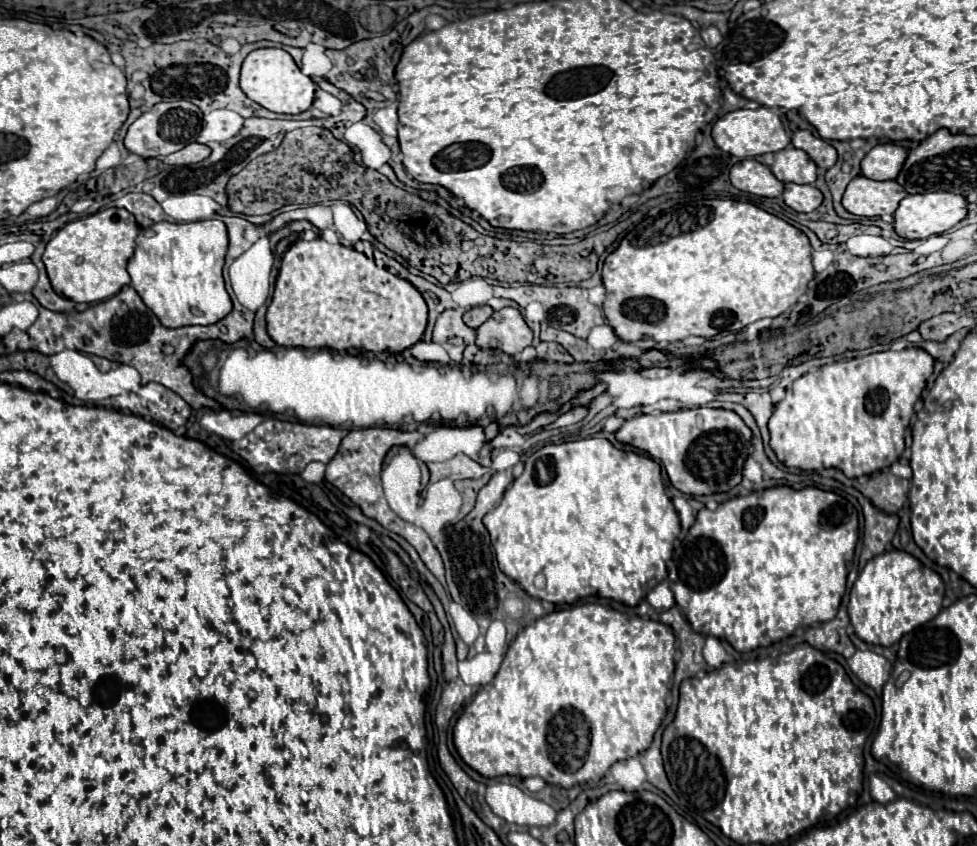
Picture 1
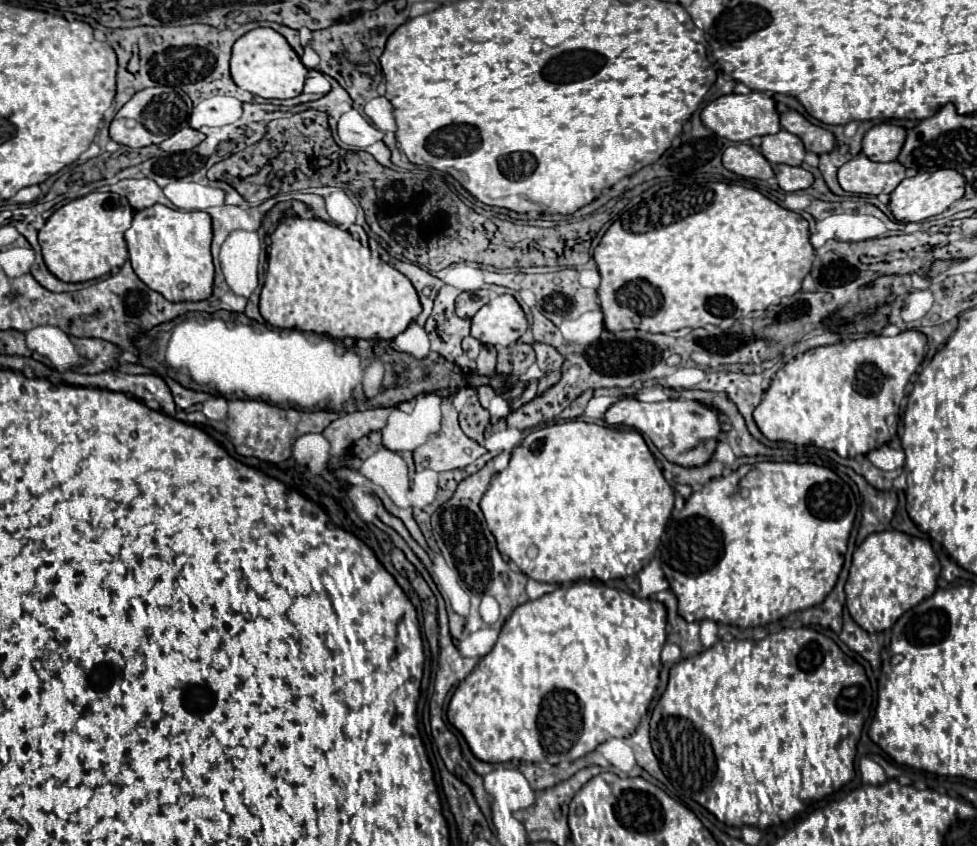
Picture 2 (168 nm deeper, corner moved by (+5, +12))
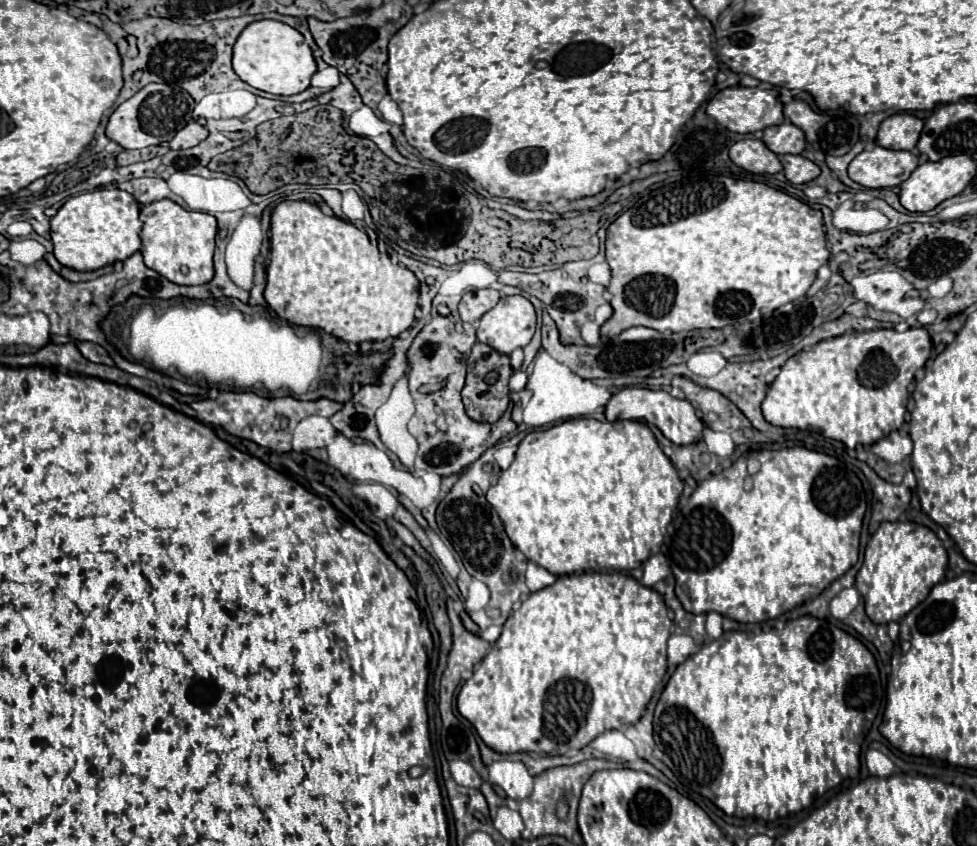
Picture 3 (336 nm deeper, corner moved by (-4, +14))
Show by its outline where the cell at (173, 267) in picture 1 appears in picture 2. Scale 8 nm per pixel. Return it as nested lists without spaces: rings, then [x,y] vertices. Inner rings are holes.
[[[163,204],[135,212],[133,224],[125,232],[133,272],[171,302],[199,302],[211,296],[215,282],[211,238],[213,224],[207,212],[183,212]]]

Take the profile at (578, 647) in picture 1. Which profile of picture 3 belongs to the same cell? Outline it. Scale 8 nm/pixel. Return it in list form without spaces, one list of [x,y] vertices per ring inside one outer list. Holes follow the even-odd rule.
[[[584,572],[584,574],[568,574],[558,576],[558,580],[552,586],[546,586],[538,592],[532,592],[528,598],[522,600],[522,604],[512,612],[512,616],[504,622],[500,638],[490,646],[484,660],[478,664],[478,670],[474,670],[472,678],[464,682],[458,694],[458,712],[476,728],[484,744],[496,752],[510,754],[510,752],[536,752],[536,754],[570,754],[580,748],[584,748],[590,740],[594,740],[598,734],[606,730],[618,730],[628,724],[638,722],[638,718],[644,714],[646,704],[650,702],[656,686],[662,682],[666,674],[666,640],[672,632],[672,620],[668,606],[664,604],[662,596],[642,586],[636,578],[620,574],[620,572]]]

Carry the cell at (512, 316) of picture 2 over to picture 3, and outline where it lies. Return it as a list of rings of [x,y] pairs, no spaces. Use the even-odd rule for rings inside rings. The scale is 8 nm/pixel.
[[[506,296],[480,318],[476,336],[480,342],[492,346],[492,350],[510,356],[516,348],[524,348],[532,340],[534,328],[536,328],[536,312],[532,302],[526,300],[524,296]]]

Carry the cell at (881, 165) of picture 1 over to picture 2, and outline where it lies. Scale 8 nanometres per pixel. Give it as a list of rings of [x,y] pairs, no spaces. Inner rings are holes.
[[[877,124],[863,138],[863,154],[875,162],[893,162],[903,148],[905,128],[895,124]]]

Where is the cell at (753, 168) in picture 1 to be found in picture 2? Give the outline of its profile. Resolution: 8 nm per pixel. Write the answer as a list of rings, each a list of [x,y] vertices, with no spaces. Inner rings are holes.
[[[749,144],[731,146],[723,152],[723,166],[743,178],[767,180],[773,176],[771,164]]]

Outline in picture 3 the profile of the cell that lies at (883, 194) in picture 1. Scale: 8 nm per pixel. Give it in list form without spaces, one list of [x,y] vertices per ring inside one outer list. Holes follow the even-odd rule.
[[[874,146],[862,150],[848,166],[850,178],[864,188],[892,188],[902,184],[918,166],[918,156],[908,150]]]

